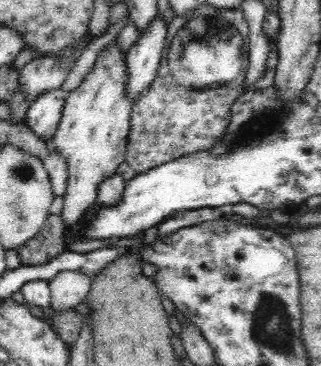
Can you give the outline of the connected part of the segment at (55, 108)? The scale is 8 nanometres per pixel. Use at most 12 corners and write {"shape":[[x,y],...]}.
{"shape":[[67,92],[38,94],[24,122],[44,141],[58,128]]}

